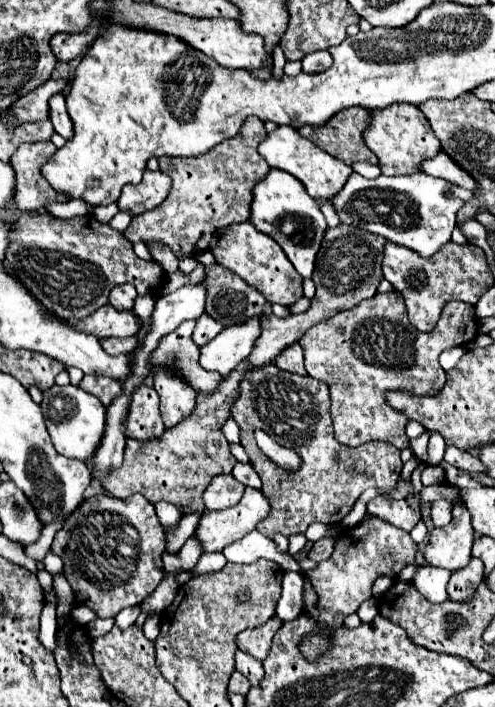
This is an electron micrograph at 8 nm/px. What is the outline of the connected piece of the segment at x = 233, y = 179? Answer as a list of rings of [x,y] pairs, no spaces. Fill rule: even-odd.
[[[249,118],[237,136],[223,140],[203,156],[159,158],[159,168],[173,178],[171,192],[157,208],[135,216],[123,234],[129,236],[131,242],[157,240],[169,244],[179,258],[207,250],[215,230],[227,228],[235,222],[245,222],[249,218],[253,184],[269,172],[269,164],[265,164],[257,152],[257,146],[265,138],[267,130],[263,122]]]

